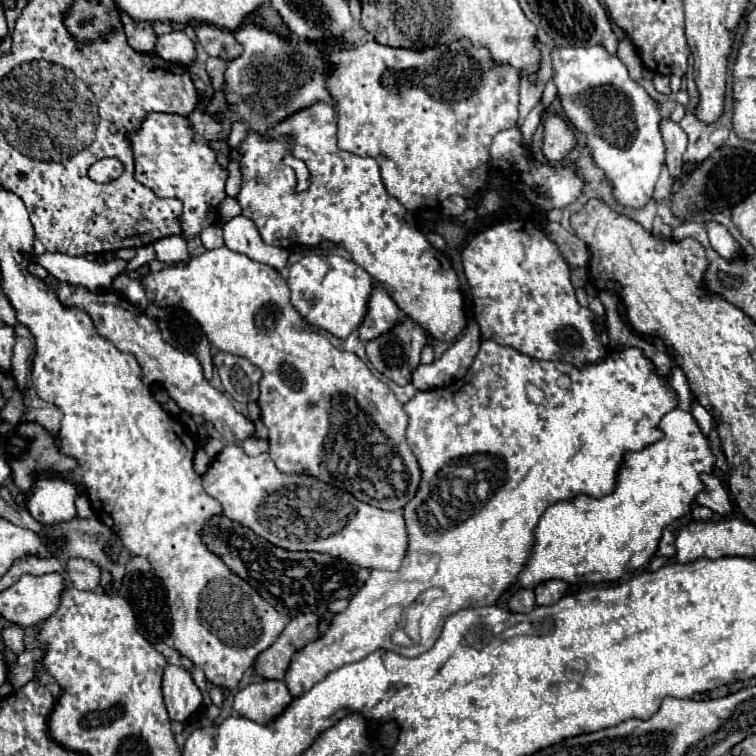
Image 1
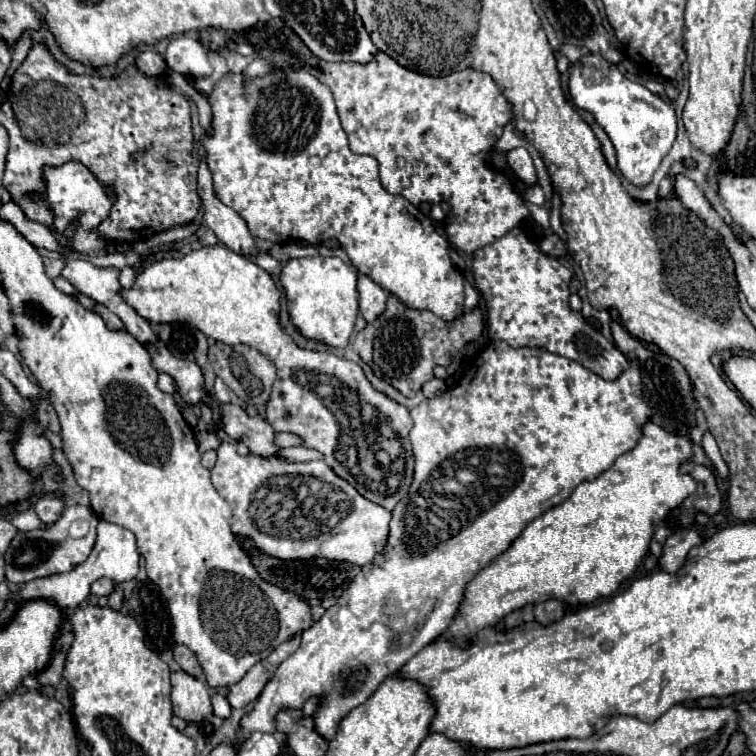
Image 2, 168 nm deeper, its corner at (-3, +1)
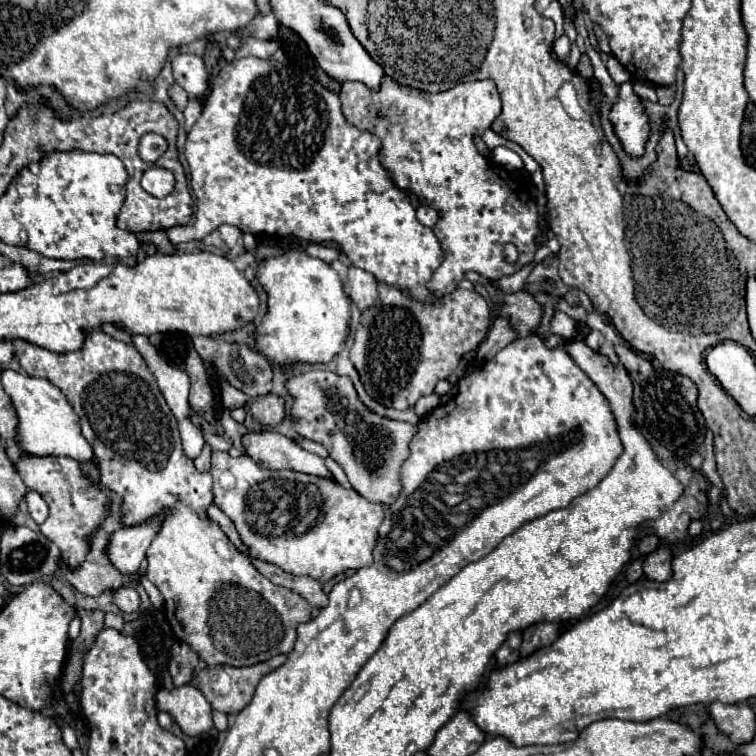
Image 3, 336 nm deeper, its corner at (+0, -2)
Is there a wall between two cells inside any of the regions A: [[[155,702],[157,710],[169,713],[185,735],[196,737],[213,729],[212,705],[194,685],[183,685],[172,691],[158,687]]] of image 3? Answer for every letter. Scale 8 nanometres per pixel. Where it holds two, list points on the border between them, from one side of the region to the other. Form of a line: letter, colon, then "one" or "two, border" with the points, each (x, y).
A: one

